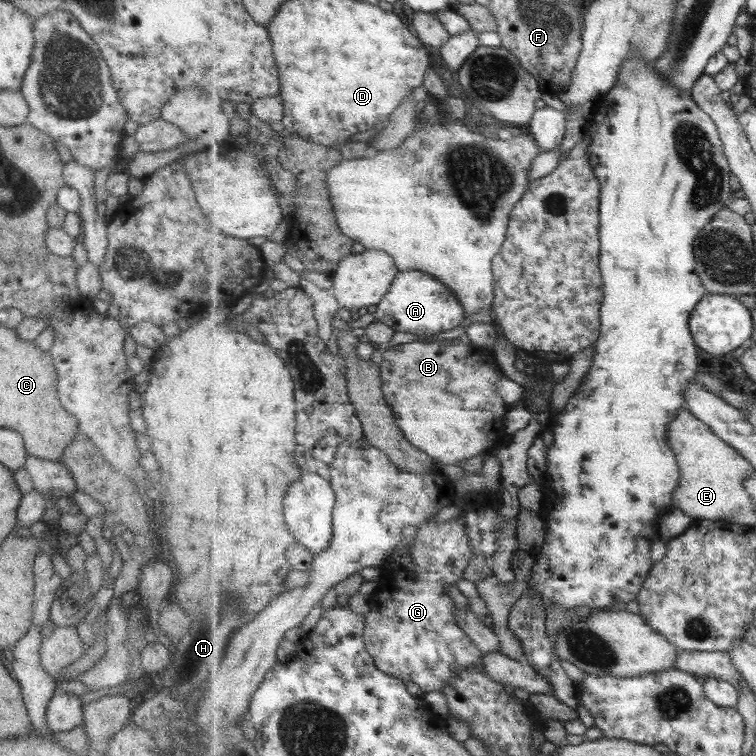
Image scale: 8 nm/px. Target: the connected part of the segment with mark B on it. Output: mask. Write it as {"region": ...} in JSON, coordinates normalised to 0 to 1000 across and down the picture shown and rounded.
{"region":[[[582,448],[579,451],[545,451],[540,454],[532,454],[522,456],[507,466],[507,476],[501,481],[503,491],[505,492],[505,501],[508,503],[508,522],[513,530],[513,536],[519,540],[519,544],[524,549],[525,561],[529,562],[530,569],[538,578],[538,582],[548,587],[570,603],[575,611],[581,611],[586,615],[606,616],[610,608],[618,608],[628,603],[640,602],[642,598],[656,597],[669,585],[669,581],[675,579],[669,571],[668,552],[675,542],[673,537],[667,530],[667,525],[661,522],[659,508],[665,499],[665,492],[661,489],[660,481],[656,479],[652,463],[646,459],[634,459],[620,454],[612,455],[606,450]]]}

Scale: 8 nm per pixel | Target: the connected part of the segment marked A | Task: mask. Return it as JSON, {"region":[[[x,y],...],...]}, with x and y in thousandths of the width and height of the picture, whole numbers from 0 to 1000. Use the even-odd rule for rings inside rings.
{"region":[[[550,357],[525,361],[516,385],[499,403],[493,417],[496,423],[512,429],[525,439],[541,439],[562,446],[594,439],[604,431],[611,431],[610,426],[619,419],[615,406],[598,381],[578,366]]]}

